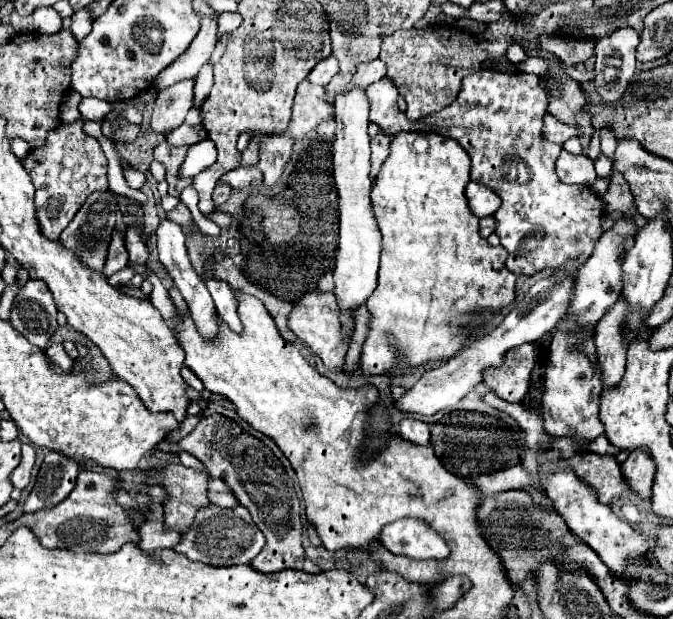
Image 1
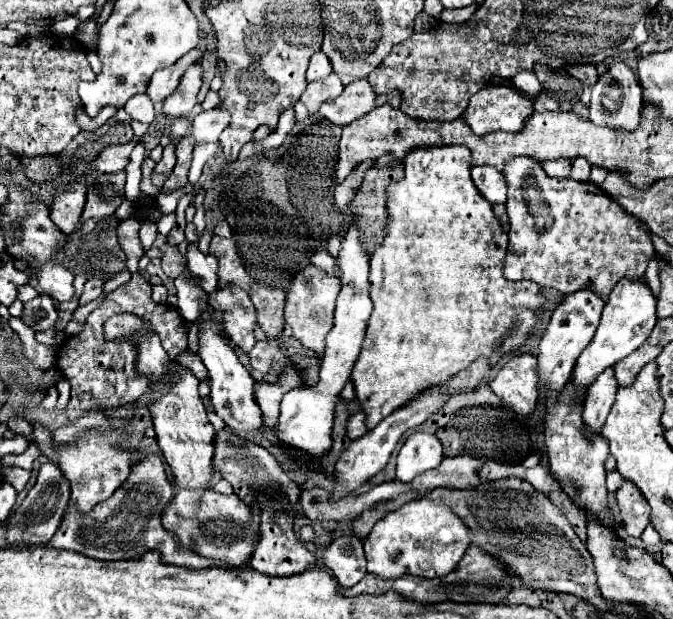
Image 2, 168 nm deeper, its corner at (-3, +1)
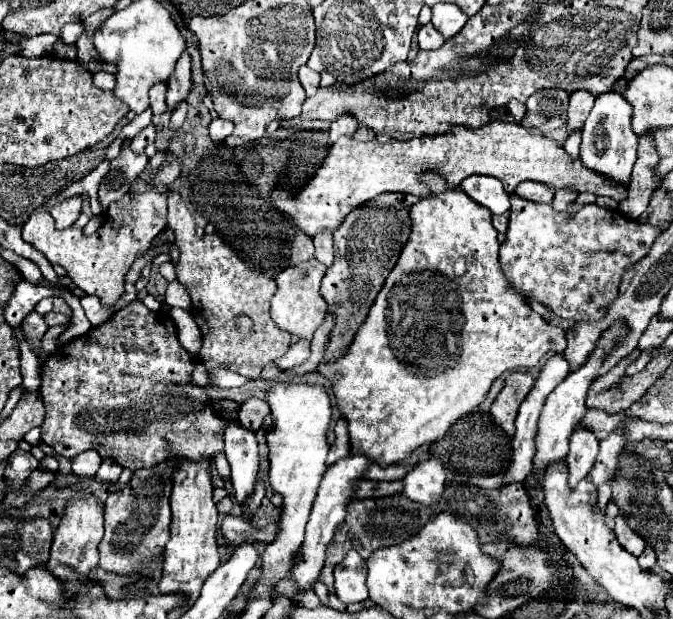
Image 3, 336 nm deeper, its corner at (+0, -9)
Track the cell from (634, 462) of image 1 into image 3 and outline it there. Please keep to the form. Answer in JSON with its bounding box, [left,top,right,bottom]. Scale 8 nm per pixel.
[614,516,646,556]

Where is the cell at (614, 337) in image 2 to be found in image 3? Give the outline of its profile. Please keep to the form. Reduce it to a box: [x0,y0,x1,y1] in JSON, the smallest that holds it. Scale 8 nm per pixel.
[522,322,626,488]

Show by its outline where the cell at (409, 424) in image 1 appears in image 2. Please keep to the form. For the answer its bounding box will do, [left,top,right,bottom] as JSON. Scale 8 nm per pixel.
[397,432,443,482]

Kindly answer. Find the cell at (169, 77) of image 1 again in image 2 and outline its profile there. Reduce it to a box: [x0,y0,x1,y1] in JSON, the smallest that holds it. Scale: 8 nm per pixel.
[147,48,203,102]

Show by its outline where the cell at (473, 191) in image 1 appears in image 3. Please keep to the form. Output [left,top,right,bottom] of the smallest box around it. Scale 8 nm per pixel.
[460,176,510,214]

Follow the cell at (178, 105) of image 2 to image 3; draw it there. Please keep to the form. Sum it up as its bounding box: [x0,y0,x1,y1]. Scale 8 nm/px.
[166,52,192,108]

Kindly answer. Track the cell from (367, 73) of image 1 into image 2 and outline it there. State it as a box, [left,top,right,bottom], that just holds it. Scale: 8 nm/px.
[319,78,377,126]

